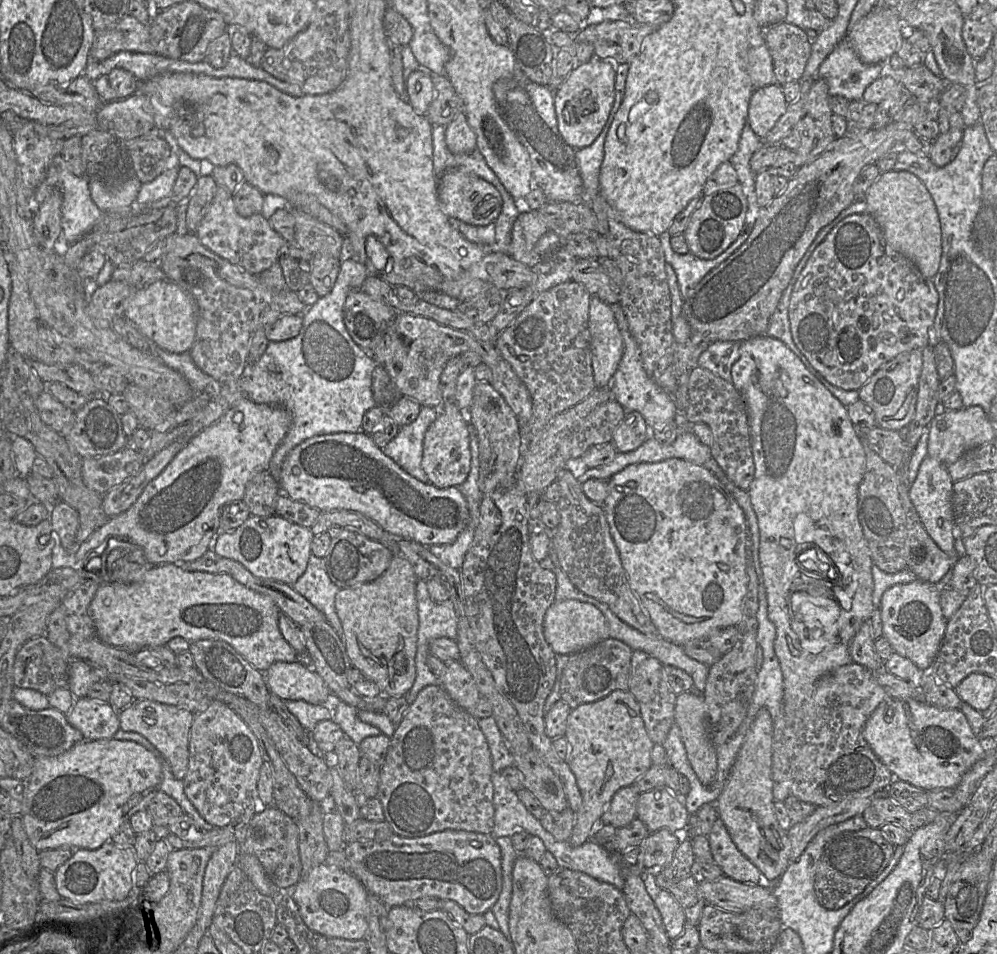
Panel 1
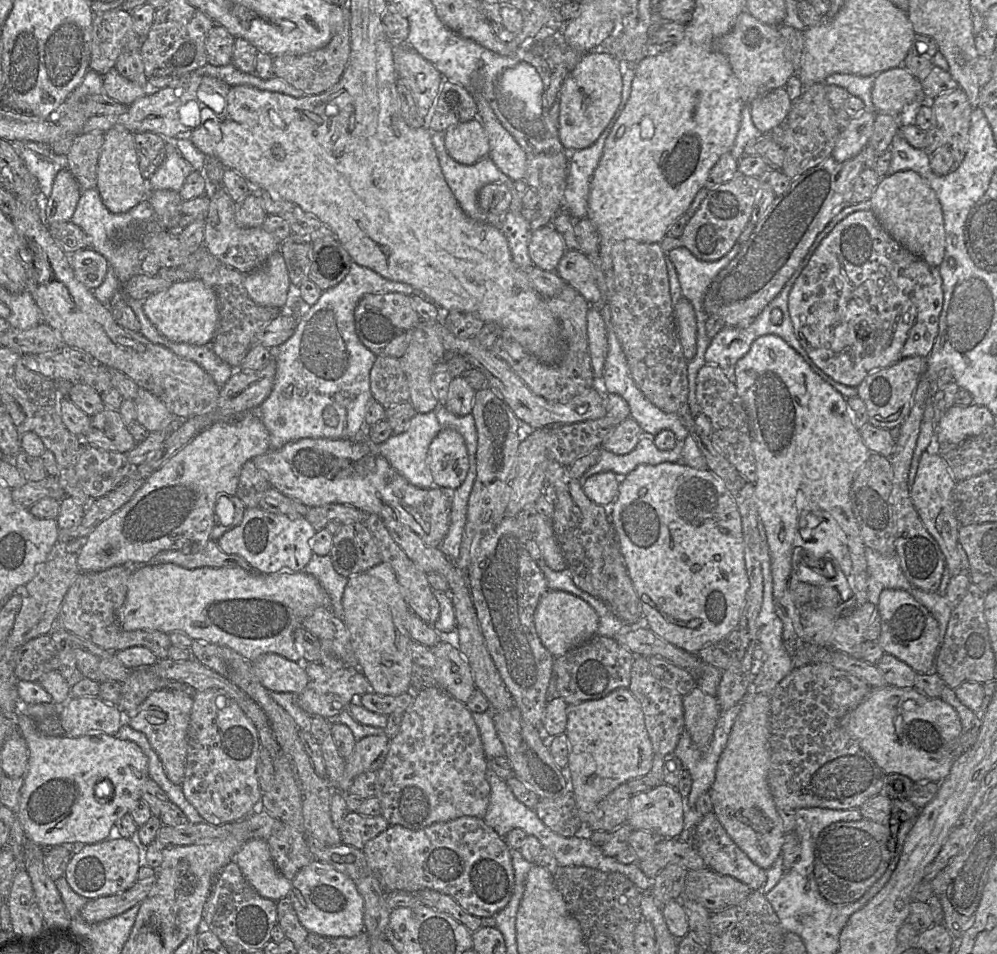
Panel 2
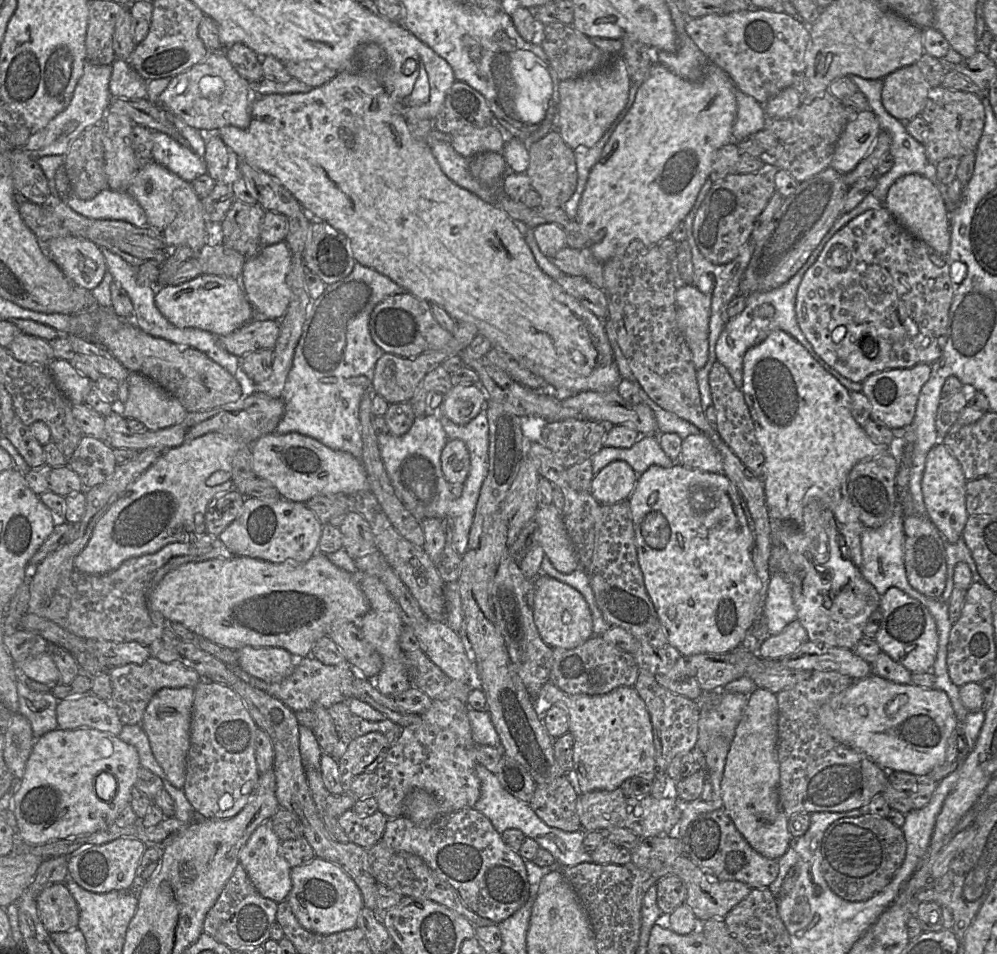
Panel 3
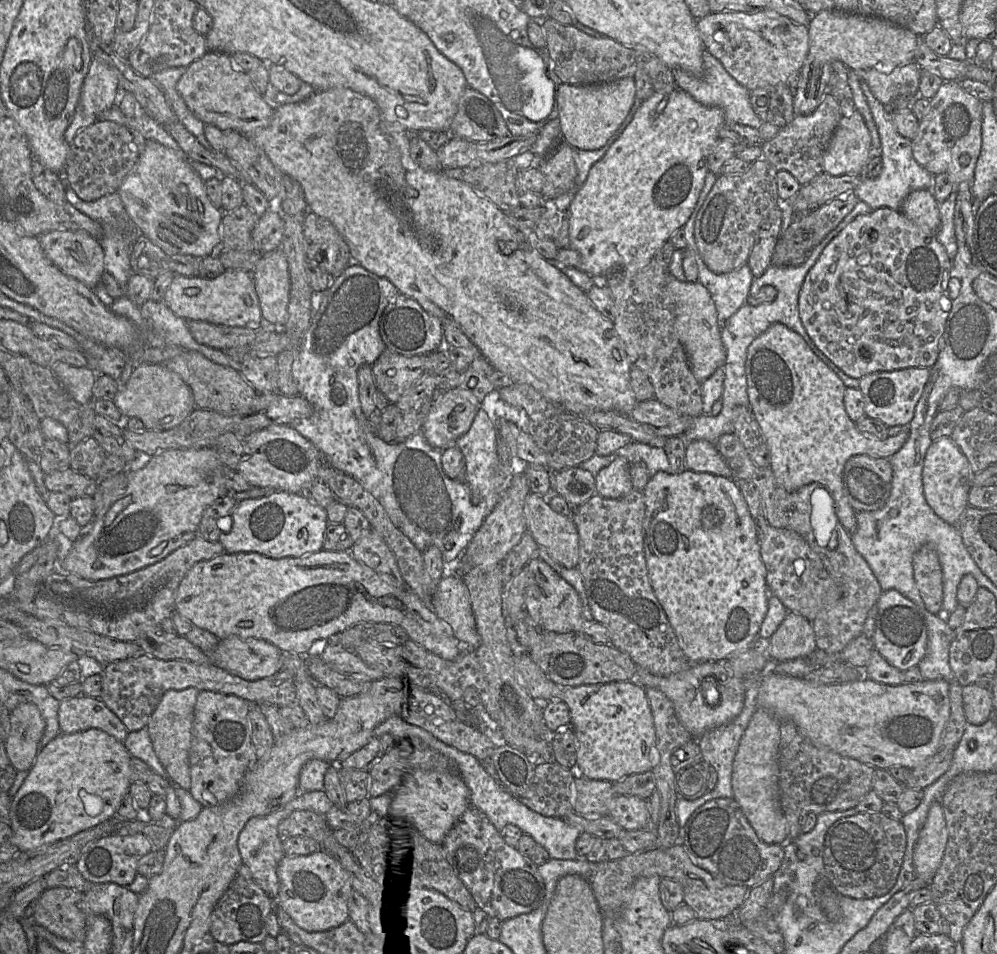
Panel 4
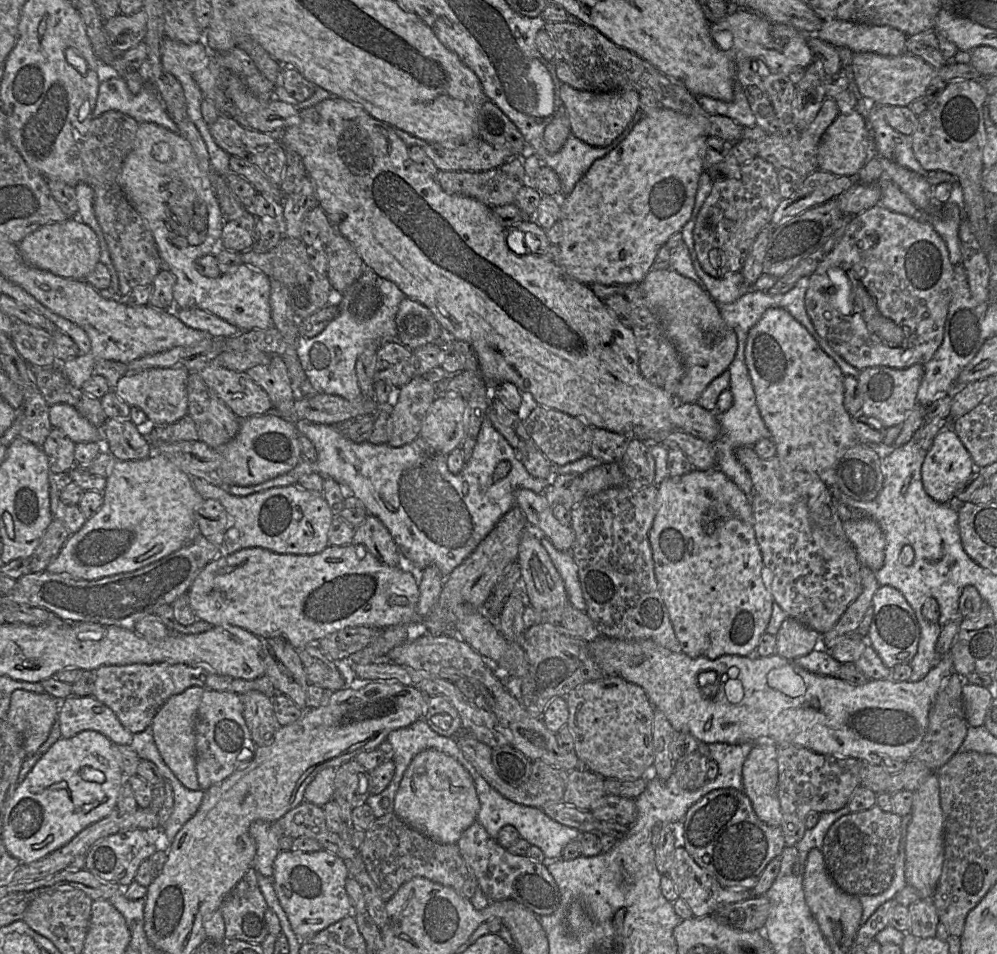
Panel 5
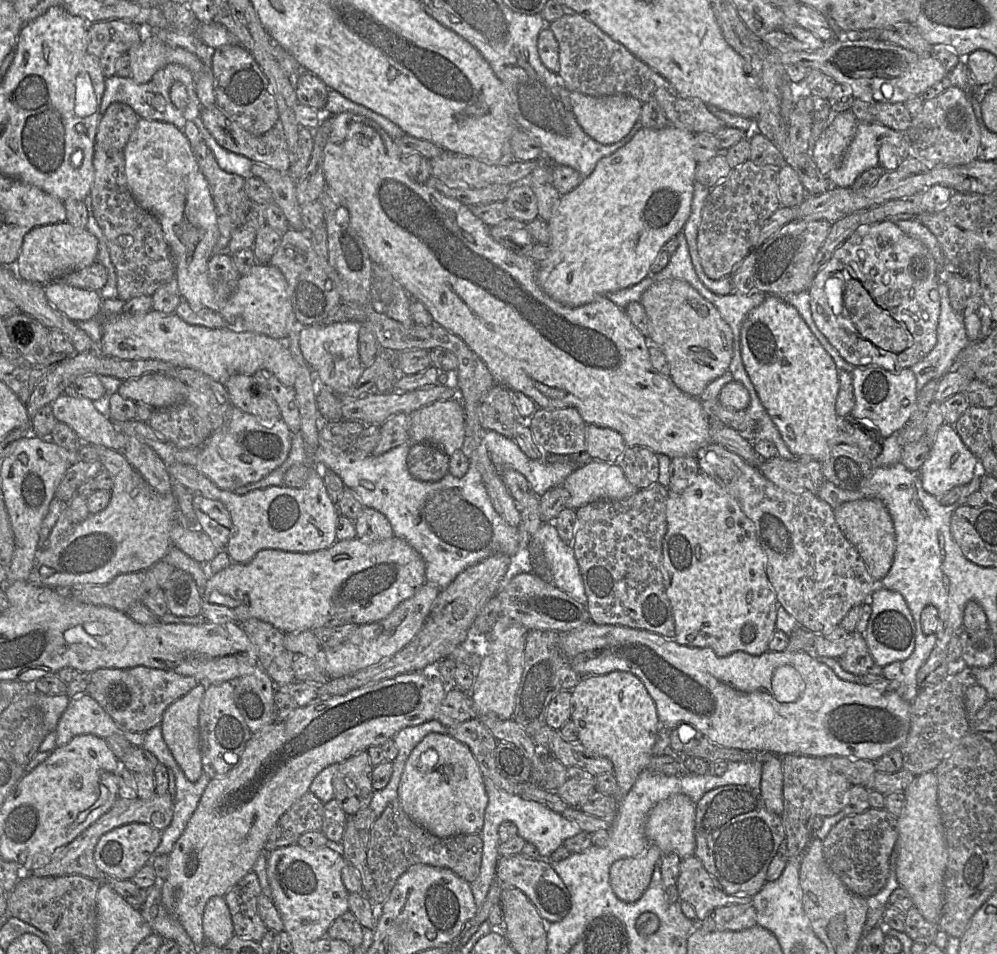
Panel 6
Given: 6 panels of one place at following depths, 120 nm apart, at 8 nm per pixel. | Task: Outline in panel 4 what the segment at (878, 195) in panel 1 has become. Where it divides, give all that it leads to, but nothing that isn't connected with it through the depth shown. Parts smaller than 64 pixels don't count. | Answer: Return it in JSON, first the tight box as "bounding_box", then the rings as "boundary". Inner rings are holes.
{"bounding_box":[900,189,940,234],"boundary":[[[930,189],[911,192],[904,199],[900,210],[926,233],[936,234],[940,228],[939,202]]]}

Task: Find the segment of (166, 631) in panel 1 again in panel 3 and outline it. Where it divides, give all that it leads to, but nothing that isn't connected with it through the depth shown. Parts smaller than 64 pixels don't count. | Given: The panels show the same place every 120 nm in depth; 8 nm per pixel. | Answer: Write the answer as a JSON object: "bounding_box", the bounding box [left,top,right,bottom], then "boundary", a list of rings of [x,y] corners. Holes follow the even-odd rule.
{"bounding_box":[148,552,370,657],"boundary":[[[320,552],[304,563],[272,563],[236,555],[188,562],[168,572],[153,588],[148,601],[152,610],[160,612],[168,624],[179,622],[198,637],[221,646],[233,650],[244,646],[280,647],[301,657],[311,654],[314,643],[328,636],[334,624],[357,622],[370,608],[360,588],[359,574],[337,567]]]}

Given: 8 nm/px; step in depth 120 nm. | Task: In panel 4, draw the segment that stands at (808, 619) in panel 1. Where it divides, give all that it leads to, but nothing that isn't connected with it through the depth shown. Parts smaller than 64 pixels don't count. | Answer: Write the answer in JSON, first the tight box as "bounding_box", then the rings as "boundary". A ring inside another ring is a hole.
{"bounding_box":[746,323,909,534],"boundary":[[[782,323],[772,324],[753,340],[747,349],[746,378],[749,406],[765,437],[770,468],[777,481],[788,491],[817,483],[830,493],[836,516],[844,529],[852,534],[856,529],[856,511],[850,505],[843,487],[843,471],[847,460],[859,454],[889,459],[906,442],[909,431],[876,439],[861,433],[849,418],[844,406],[845,385],[809,347],[798,333]]]}

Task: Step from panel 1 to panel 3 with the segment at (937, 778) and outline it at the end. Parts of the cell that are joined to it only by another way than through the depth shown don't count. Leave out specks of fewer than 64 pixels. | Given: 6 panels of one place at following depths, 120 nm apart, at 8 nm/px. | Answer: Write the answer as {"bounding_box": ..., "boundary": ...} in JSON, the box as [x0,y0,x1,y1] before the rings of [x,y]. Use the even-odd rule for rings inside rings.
{"bounding_box":[818,675,958,777],"boundary":[[[876,675],[854,681],[846,690],[821,706],[818,718],[823,728],[838,742],[864,753],[886,771],[903,771],[925,777],[944,763],[948,740],[958,726],[949,696],[935,688],[896,684]]]}

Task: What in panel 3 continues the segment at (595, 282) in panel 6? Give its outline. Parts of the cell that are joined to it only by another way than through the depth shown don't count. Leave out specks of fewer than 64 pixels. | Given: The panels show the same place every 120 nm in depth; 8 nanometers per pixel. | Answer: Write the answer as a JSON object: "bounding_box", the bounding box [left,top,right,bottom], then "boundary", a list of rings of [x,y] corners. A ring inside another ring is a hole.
{"bounding_box":[575,62,737,264],"boundary":[[[658,62],[651,65],[649,75],[639,86],[631,108],[617,125],[608,142],[605,144],[598,161],[591,168],[578,206],[575,220],[583,229],[583,234],[587,241],[584,248],[589,248],[599,262],[604,264],[611,258],[621,257],[626,253],[639,253],[640,250],[658,246],[663,239],[671,235],[674,228],[681,221],[684,221],[695,204],[702,186],[709,178],[717,151],[733,141],[732,128],[737,116],[737,90],[731,77],[723,69],[711,62],[706,66],[706,71],[699,81],[685,80]]]}

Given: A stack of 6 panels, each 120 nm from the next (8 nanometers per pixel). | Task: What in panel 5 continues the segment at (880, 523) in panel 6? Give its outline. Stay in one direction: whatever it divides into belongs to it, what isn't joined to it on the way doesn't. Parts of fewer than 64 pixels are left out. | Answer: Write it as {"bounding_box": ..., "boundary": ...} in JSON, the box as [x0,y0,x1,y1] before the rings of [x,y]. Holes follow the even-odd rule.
{"bounding_box":[842,517,885,572],"boundary":[[[865,517],[844,521],[842,528],[860,564],[873,572],[879,570],[884,564],[885,538],[878,524]]]}

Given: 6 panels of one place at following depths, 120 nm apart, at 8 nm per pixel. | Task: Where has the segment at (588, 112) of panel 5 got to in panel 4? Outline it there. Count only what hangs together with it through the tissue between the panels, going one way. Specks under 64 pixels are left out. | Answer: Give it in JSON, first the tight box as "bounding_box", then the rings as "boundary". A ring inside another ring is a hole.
{"bounding_box":[557,77,635,150],"boundary":[[[632,77],[591,85],[557,85],[557,102],[562,140],[572,148],[598,150],[602,148],[624,122],[635,101]]]}

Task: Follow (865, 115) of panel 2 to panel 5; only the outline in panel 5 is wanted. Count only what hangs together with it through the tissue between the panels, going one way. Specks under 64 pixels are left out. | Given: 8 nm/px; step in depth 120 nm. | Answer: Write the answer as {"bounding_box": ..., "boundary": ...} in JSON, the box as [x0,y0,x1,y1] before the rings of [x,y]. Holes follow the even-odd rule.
{"bounding_box":[818,110,869,177],"boundary":[[[861,110],[840,113],[823,134],[818,147],[818,169],[840,176],[857,177],[869,152],[869,132]]]}

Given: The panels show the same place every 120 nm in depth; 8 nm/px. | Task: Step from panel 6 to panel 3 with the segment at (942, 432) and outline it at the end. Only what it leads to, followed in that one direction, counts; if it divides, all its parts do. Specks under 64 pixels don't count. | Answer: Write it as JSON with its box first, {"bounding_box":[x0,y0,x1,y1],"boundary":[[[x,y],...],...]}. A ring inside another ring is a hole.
{"bounding_box":[921,441,968,543],"boundary":[[[938,441],[928,452],[921,480],[926,515],[946,542],[955,543],[962,537],[968,513],[966,510],[966,478],[950,450]]]}

